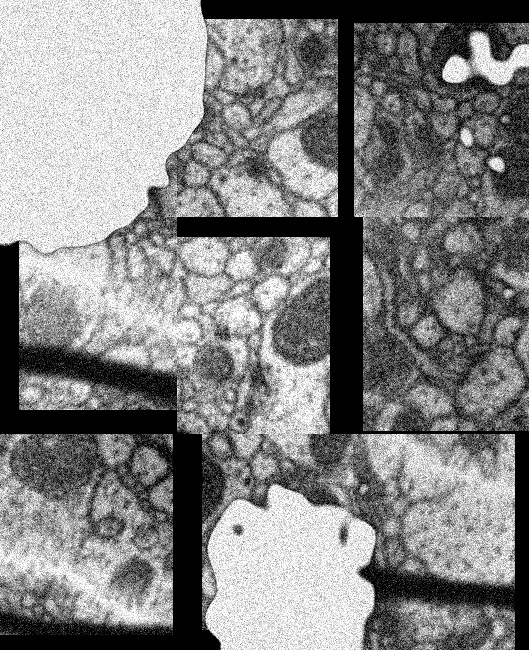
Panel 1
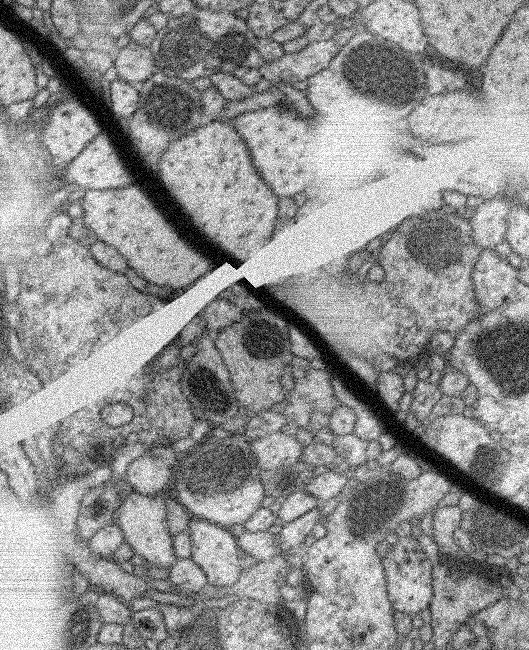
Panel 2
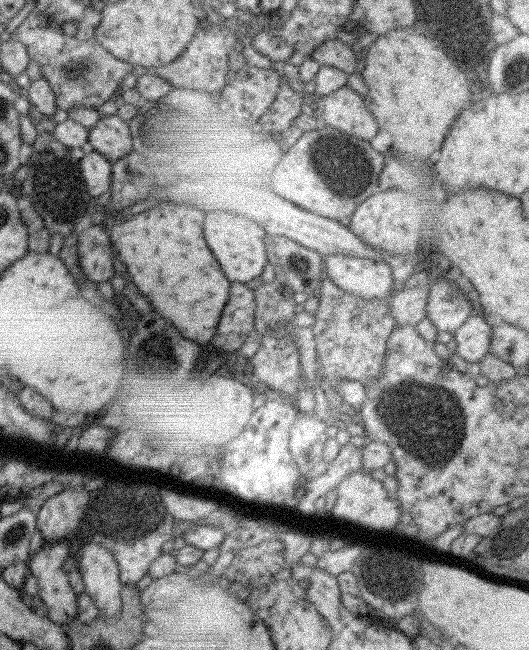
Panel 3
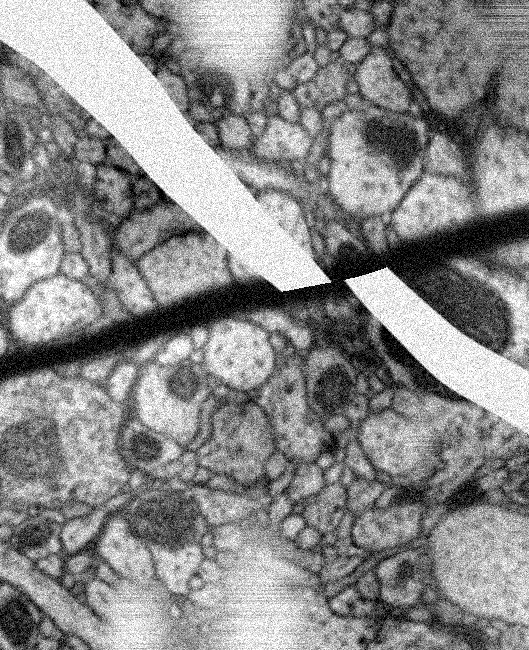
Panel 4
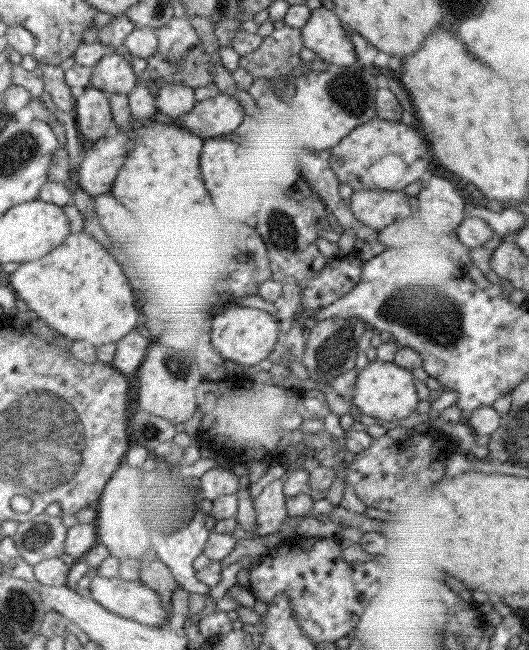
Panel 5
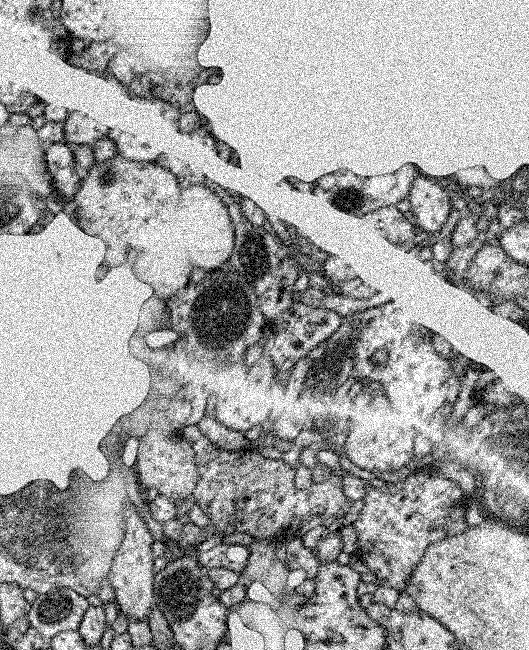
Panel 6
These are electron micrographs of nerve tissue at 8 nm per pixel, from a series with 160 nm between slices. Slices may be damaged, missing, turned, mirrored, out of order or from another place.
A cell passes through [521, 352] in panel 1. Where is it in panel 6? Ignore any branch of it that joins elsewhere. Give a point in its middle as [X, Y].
[131, 576]

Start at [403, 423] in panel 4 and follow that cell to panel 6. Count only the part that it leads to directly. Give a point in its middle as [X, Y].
[380, 441]

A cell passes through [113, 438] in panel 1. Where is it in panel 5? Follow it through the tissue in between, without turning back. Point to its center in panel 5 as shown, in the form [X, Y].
[401, 234]

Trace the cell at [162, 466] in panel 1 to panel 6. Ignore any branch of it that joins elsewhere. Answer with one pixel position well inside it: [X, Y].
[431, 204]

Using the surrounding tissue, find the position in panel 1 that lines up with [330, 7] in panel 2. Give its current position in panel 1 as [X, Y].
[298, 66]

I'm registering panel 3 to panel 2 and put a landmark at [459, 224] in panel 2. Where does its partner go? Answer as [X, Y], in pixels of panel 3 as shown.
[397, 300]

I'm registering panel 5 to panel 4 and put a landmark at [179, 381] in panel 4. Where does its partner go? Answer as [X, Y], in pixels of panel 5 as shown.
[183, 366]

